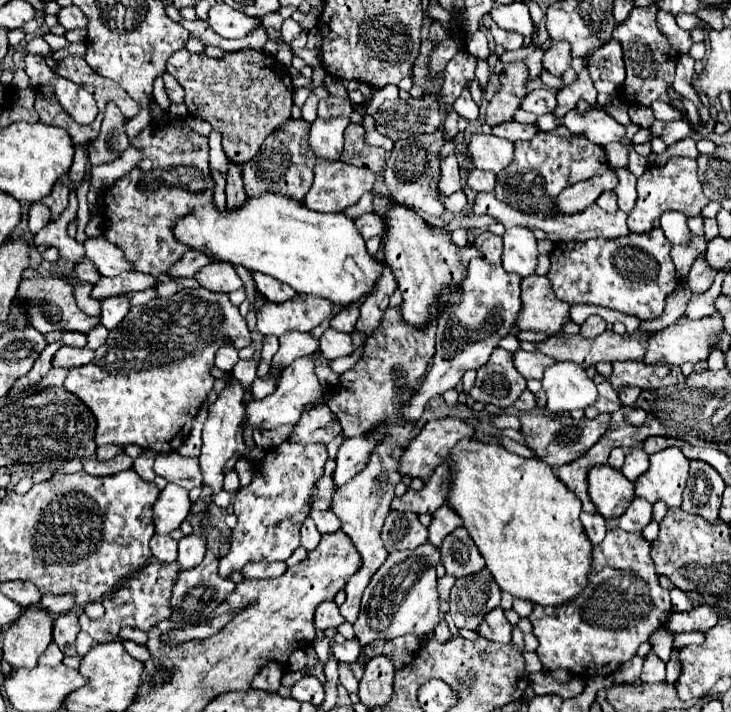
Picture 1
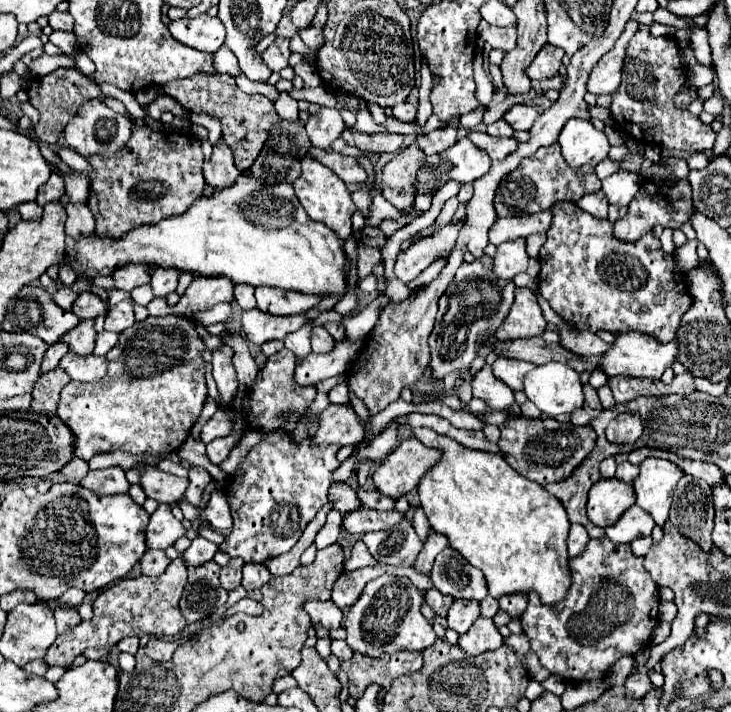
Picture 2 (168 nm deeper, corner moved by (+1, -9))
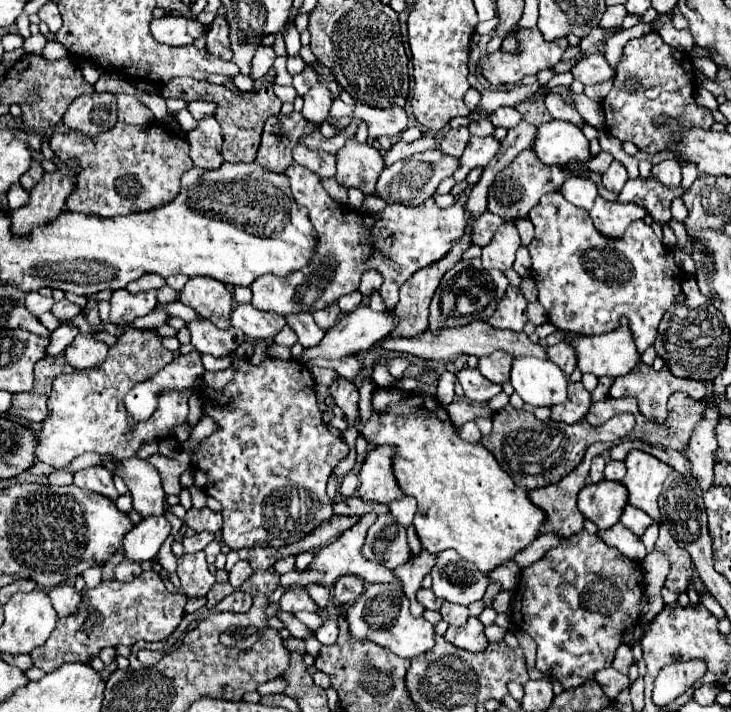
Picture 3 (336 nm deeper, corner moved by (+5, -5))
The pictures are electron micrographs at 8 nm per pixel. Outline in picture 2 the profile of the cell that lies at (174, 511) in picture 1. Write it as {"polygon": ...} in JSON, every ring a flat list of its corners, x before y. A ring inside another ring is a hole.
{"polygon":[[158,505,146,527,146,547,166,549,186,533,184,525,174,517,170,505]]}

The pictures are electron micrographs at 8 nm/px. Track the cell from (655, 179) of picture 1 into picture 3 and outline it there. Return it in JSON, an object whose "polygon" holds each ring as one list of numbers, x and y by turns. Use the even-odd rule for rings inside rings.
{"polygon":[[596,197,596,203,592,207,592,211,588,211,596,229,604,235,604,237,612,237,618,239,624,235,624,231,628,229,628,225,636,219,644,219,648,215,648,211,640,205,634,203,610,203,602,197]]}

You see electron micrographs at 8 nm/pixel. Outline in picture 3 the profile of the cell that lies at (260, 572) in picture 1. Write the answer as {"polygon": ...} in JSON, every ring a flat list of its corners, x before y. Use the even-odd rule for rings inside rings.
{"polygon":[[238,561,238,563,230,569,230,585,238,589,252,573,254,573,254,571,252,571,252,567,250,567,246,561]]}

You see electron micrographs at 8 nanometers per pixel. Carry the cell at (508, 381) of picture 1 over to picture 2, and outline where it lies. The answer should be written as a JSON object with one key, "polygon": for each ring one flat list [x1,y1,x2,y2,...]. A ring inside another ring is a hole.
{"polygon":[[484,365,472,377,472,395,482,399,494,411,504,411,514,403,514,391,508,389,508,385,504,385,502,381,496,381,496,377,492,377,490,365]]}

